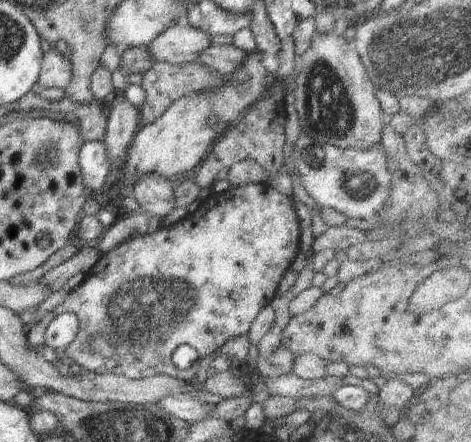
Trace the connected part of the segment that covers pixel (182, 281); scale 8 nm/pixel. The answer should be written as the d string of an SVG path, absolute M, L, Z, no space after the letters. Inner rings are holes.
M268 183L263 184L246 184L234 186L229 190L221 193L210 193L207 198L202 200L199 207L193 212L189 213L182 223L178 226L167 225L164 223L162 227L154 233L139 235L138 237L126 240L113 250L110 250L104 257L101 257L90 271L85 273L84 279L81 283L69 294L65 295L65 300L59 303L54 309L45 313L36 324L27 328L27 340L30 347L34 351L46 350L44 343L44 332L50 321L61 313L74 313L79 319L78 332L75 339L67 345L65 353L68 355L68 360L77 362L81 369L91 370L92 373L97 374L116 374L117 376L126 376L133 380L141 380L156 374L164 374L185 382L194 381L194 376L200 367L200 362L210 353L220 351L221 347L233 337L238 337L247 333L251 328L253 321L256 319L258 312L269 305L270 301L277 295L279 283L285 276L285 273L290 269L295 257L300 251L300 226L299 218L296 215L296 210L292 206L291 199L286 194L273 188ZM99 336L106 338L115 349L118 356L102 357L100 353L92 351L91 343ZM180 345L190 345L194 347L198 353L198 357L193 365L185 370L181 370L174 366L174 351Z

